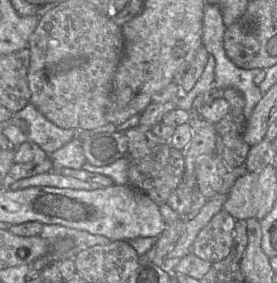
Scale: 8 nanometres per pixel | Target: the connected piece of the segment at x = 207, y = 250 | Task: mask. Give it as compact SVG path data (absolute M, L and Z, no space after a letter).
M222 209L200 230L191 253L211 263L219 262L230 255L234 242L236 219Z

